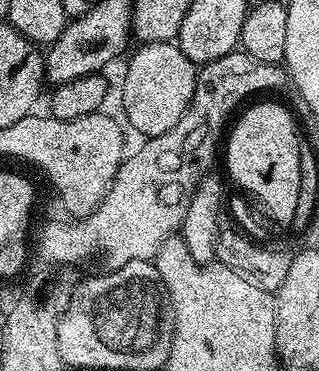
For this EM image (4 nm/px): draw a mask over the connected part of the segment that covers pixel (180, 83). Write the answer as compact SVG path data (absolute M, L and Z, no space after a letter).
M146 41L135 47L124 69L124 86L120 89L123 120L128 120L141 133L141 138L166 135L166 131L182 119L194 99L198 66L180 50L179 44L170 41Z

